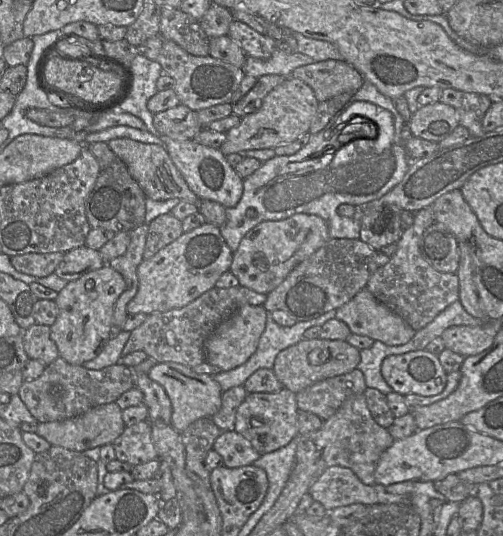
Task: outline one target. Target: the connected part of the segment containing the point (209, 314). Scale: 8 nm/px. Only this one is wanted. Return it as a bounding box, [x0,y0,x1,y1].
[122,285,266,368]

